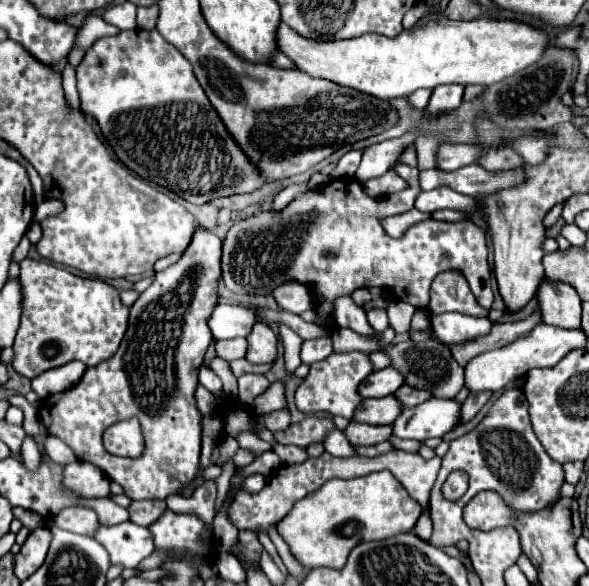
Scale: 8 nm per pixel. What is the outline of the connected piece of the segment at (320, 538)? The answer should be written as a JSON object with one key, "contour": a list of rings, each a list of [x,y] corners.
{"contour":[[[379,471],[347,481],[327,481],[317,493],[297,501],[291,513],[277,525],[277,531],[289,545],[291,555],[303,567],[341,569],[355,545],[411,531],[421,511],[421,505],[405,493],[405,487],[393,477],[393,473]]]}

